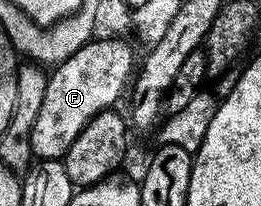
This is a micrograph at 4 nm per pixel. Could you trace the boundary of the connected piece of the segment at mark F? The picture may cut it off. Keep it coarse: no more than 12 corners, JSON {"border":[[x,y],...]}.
{"border":[[121,38],[90,39],[47,74],[30,143],[62,159],[134,77]]}

